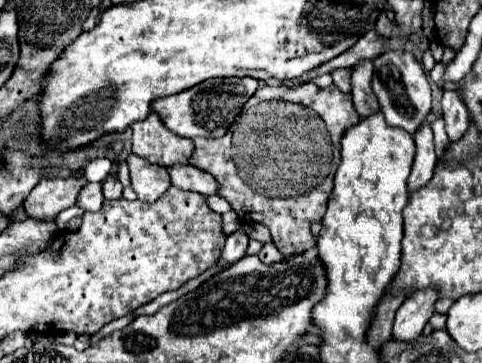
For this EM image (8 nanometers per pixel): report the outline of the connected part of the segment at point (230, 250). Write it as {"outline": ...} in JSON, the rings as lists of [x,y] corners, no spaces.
{"outline":[[[243,227],[237,229],[237,231],[235,231],[233,235],[229,235],[227,241],[225,241],[225,247],[223,247],[223,251],[221,251],[223,261],[225,261],[225,263],[233,263],[233,261],[235,261],[235,263],[237,263],[237,259],[245,255],[247,243],[249,243],[249,237],[247,237],[247,233],[243,231]]]}

